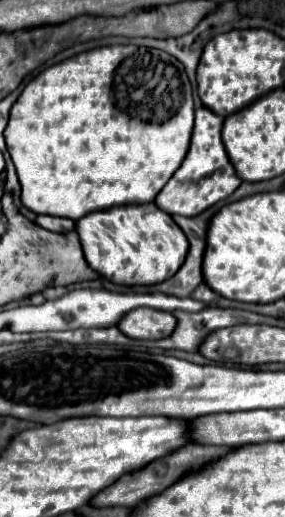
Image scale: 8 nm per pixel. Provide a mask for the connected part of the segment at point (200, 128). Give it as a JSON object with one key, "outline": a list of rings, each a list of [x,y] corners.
{"outline":[[[205,107],[195,109],[195,127],[193,127],[189,151],[187,151],[181,167],[173,173],[169,183],[155,197],[155,203],[169,215],[195,217],[201,211],[215,205],[217,201],[229,197],[241,185],[241,179],[235,173],[235,169],[229,161],[229,155],[223,147],[221,127],[223,127],[223,117],[215,115],[211,109],[205,109]]]}

